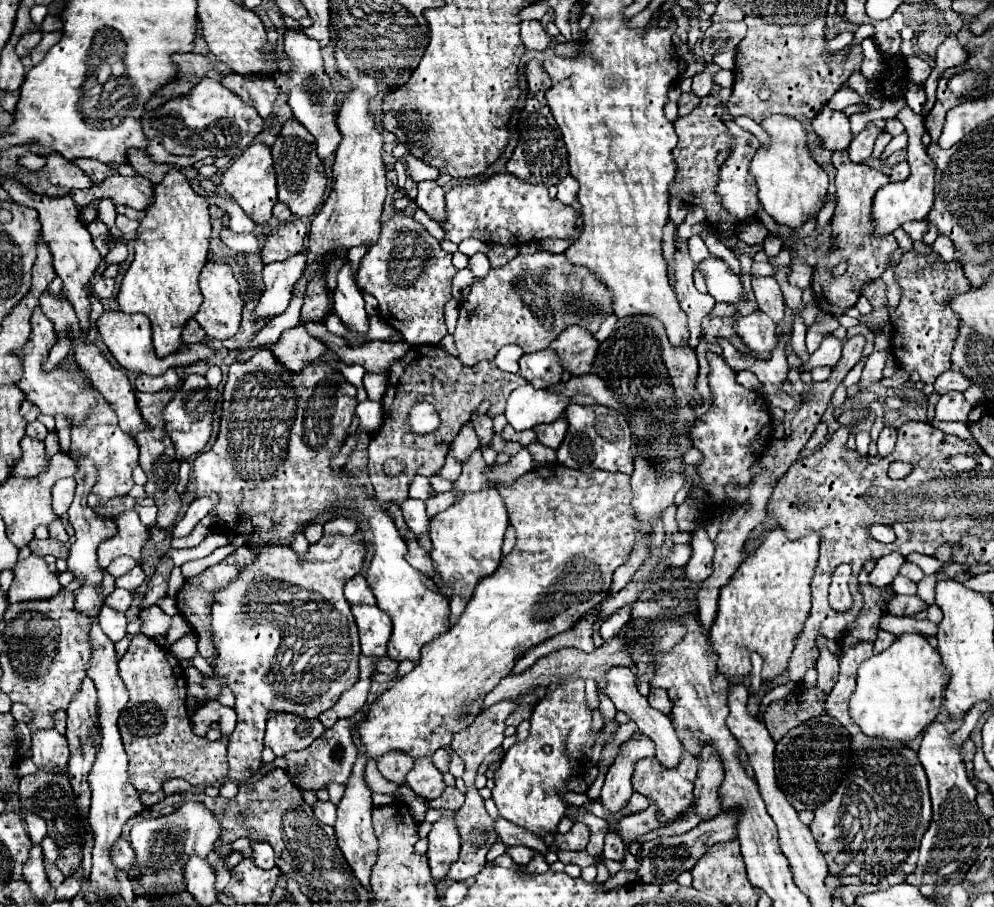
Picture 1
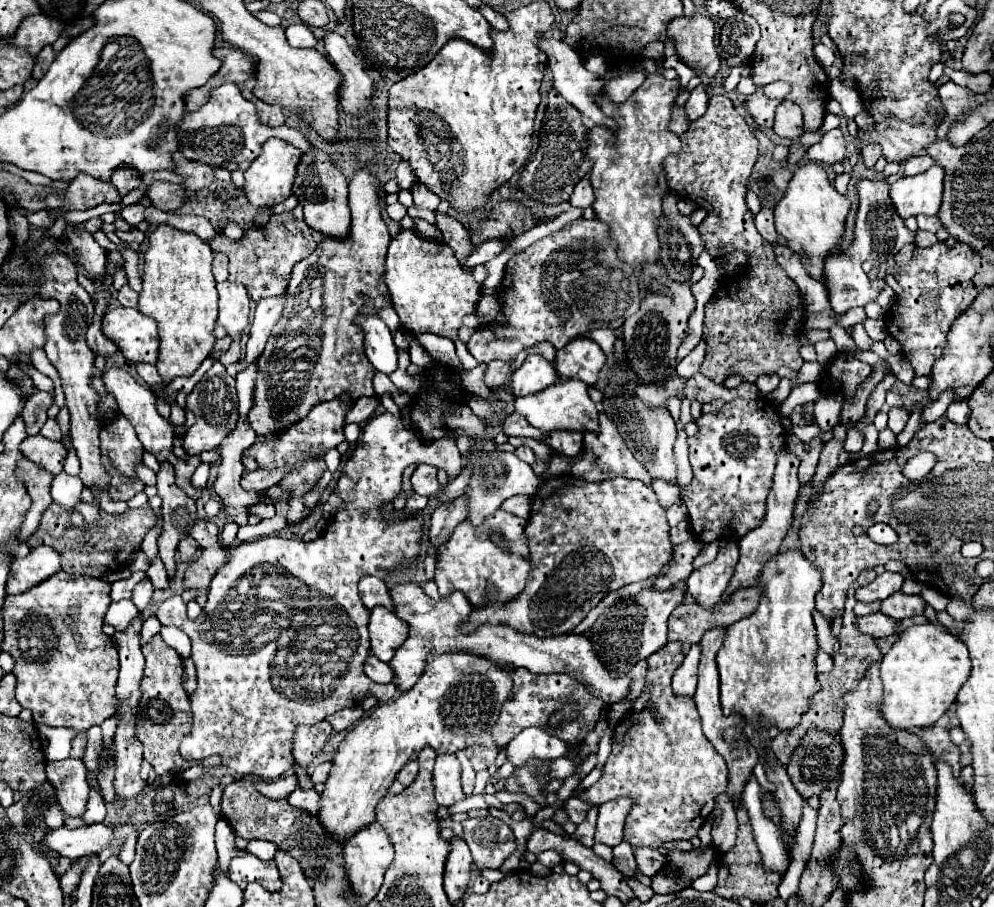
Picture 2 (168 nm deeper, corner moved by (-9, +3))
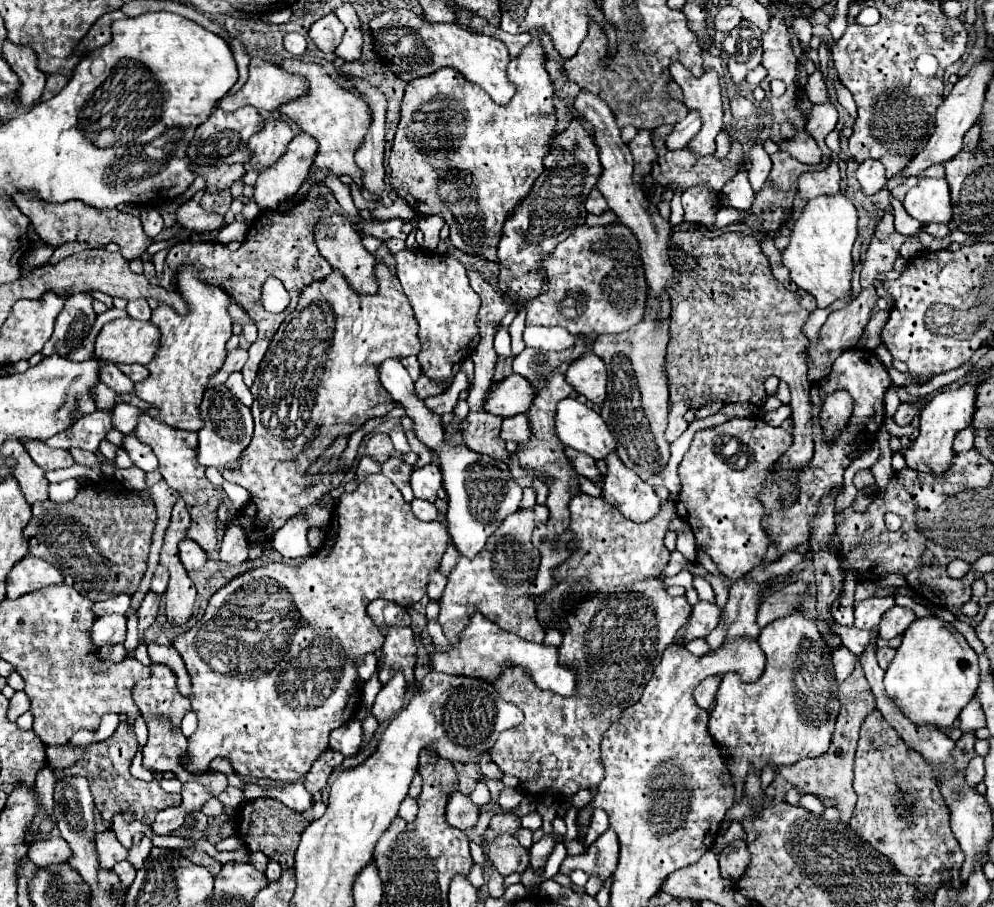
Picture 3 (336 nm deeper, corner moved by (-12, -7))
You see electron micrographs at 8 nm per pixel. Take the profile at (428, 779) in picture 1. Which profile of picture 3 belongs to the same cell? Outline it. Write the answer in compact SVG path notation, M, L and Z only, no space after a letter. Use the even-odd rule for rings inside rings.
M456 791L456 795L452 795L448 799L448 807L446 807L446 819L452 827L468 833L472 837L472 841L476 841L478 845L486 845L486 839L478 837L472 833L472 829L478 823L478 807L460 791Z

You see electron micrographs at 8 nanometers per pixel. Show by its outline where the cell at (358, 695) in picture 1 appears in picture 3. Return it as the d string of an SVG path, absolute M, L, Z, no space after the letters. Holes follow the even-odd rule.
M352 719L342 727L338 727L336 731L332 731L330 749L340 751L344 757L350 757L360 749L360 741L362 741L362 723L358 719Z

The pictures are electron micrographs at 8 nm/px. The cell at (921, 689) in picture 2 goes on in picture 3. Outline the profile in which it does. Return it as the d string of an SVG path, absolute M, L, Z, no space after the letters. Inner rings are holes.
M936 615L914 619L904 631L896 657L886 669L884 685L888 695L898 703L902 713L916 725L934 725L948 729L974 697L978 687L978 655L954 625Z

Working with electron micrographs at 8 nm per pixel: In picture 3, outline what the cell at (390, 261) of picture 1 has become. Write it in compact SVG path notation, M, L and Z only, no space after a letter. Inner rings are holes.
M400 251L396 257L396 275L404 293L408 295L416 321L420 325L422 351L418 353L418 361L422 365L422 373L430 379L450 377L454 363L468 357L478 345L478 309L480 297L470 287L466 269L460 261L444 255L426 255L426 251Z

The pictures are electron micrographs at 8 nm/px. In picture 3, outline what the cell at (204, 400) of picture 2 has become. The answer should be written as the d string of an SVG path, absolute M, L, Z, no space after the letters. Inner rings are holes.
M216 385L206 391L204 401L200 405L200 417L206 421L206 425L202 431L198 431L198 463L202 463L204 467L222 469L228 461L238 459L240 453L248 447L254 431L250 409L240 399L236 399L224 385Z

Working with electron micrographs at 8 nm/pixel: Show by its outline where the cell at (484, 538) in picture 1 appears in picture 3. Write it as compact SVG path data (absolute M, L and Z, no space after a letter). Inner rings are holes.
M534 505L532 509L518 509L512 513L502 529L498 529L486 543L486 547L476 555L476 559L462 559L450 573L446 591L440 599L438 623L450 643L458 641L458 635L470 623L474 613L482 613L486 619L496 623L502 631L514 633L526 641L542 643L544 629L536 619L536 603L528 595L530 585L536 579L540 553L532 547L532 531L538 523L548 519L544 505Z

